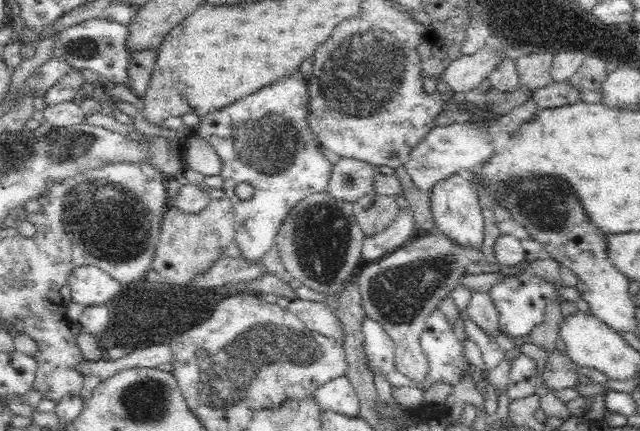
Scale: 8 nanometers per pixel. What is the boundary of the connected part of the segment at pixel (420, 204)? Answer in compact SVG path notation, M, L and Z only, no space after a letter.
M403 167L394 168L394 170L403 190L403 196L412 209L417 232L423 233L427 230L431 232L435 231L436 226L432 209L430 208L429 193L423 193L417 186L414 186L410 175L406 173Z

